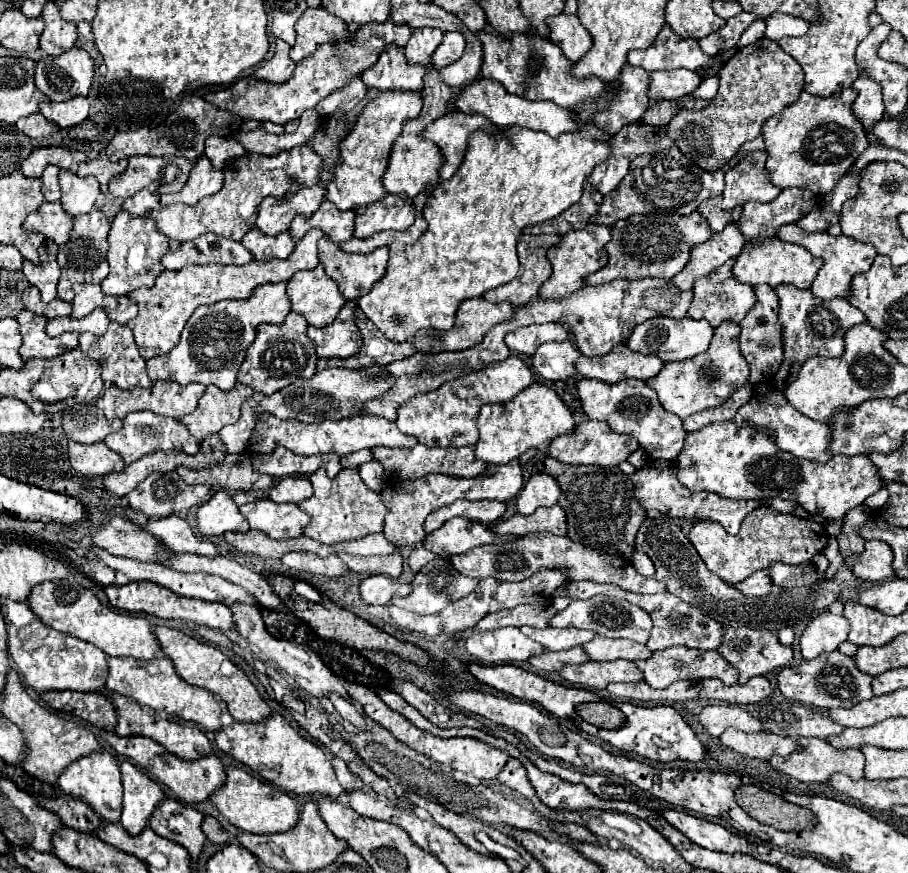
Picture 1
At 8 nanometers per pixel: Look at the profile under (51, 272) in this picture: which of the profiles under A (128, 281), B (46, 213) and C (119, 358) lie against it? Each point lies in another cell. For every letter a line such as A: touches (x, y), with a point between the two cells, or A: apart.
A: apart
B: touches (51, 241)
C: apart

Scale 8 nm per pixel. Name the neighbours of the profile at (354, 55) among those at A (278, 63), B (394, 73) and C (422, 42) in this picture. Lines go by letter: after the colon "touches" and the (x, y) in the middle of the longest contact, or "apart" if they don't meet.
A: touches (275, 83)
B: touches (379, 55)
C: touches (410, 37)

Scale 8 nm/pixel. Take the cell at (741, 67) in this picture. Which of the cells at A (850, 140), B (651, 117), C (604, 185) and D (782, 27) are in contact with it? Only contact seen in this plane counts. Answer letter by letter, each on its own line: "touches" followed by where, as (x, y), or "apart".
A: touches (781, 111)
B: touches (671, 119)
C: touches (669, 135)
D: touches (770, 39)

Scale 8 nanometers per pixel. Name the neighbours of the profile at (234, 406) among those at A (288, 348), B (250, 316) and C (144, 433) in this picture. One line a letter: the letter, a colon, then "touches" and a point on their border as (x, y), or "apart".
A: touches (246, 385)
B: touches (220, 388)
C: touches (189, 431)

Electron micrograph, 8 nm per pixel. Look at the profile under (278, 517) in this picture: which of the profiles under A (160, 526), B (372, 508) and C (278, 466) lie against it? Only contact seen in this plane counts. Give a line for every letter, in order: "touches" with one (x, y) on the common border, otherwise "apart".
A: apart
B: touches (308, 515)
C: apart

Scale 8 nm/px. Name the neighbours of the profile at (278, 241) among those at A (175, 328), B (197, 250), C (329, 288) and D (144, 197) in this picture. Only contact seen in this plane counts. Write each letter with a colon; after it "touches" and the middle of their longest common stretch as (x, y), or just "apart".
A: touches (277, 258)
B: touches (247, 249)
C: apart
D: touches (246, 232)

